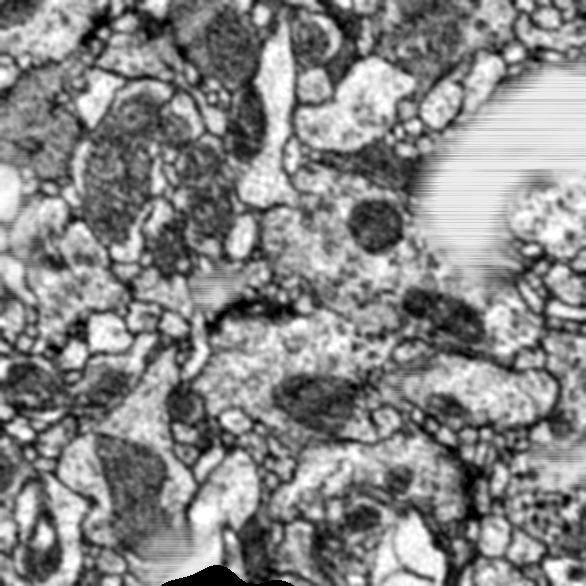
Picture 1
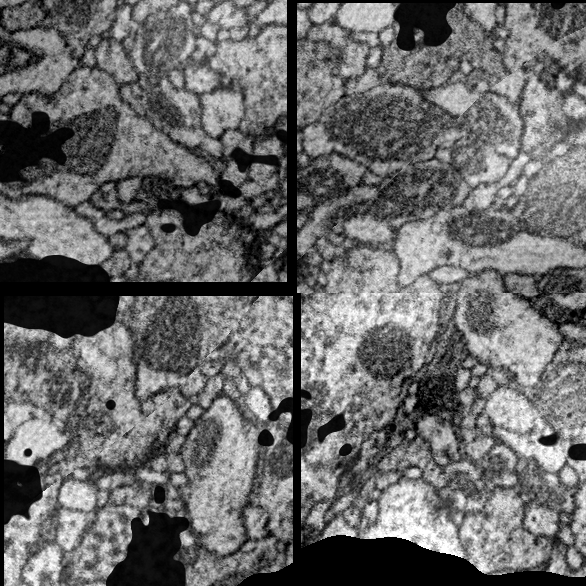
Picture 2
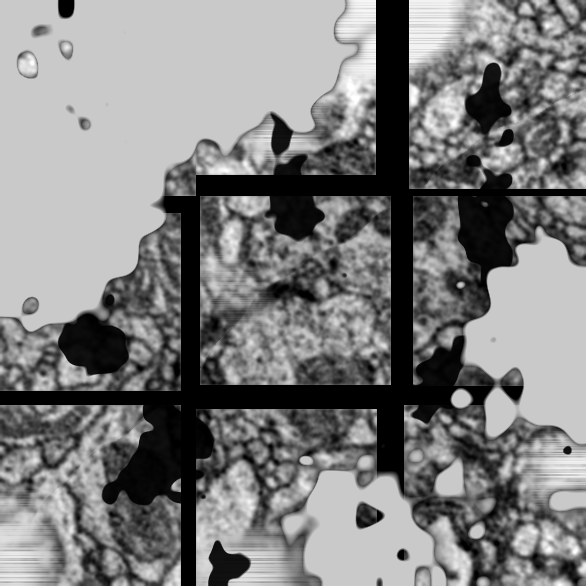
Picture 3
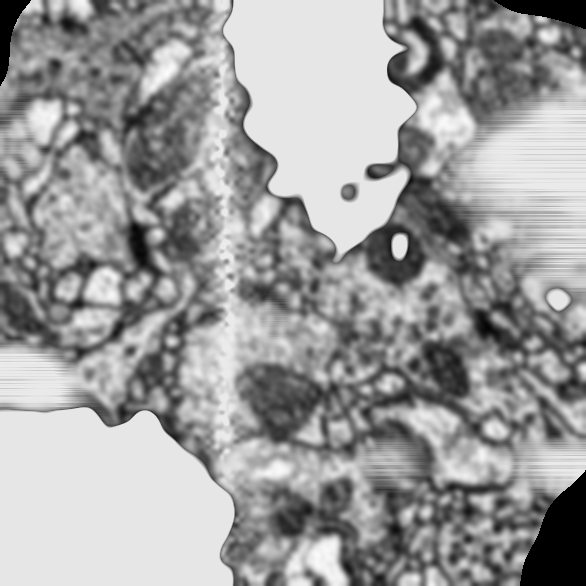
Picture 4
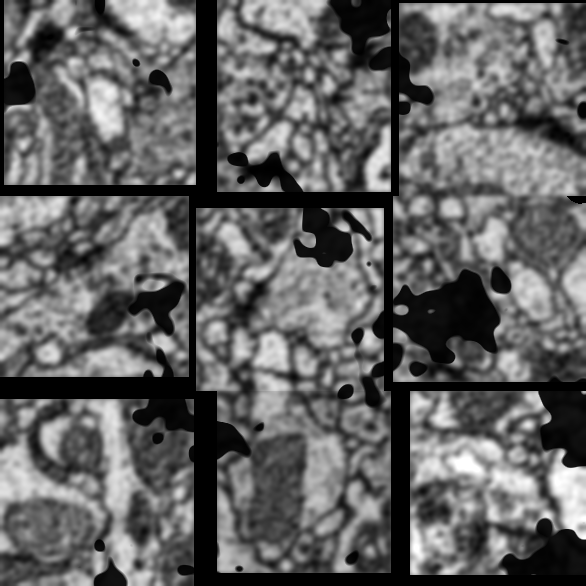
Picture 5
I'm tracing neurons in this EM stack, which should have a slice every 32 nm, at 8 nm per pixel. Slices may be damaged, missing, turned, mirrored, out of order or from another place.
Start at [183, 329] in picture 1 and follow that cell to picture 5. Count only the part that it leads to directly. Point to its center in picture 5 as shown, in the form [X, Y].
[215, 334]

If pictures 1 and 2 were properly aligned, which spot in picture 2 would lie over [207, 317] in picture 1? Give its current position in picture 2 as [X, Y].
[243, 210]

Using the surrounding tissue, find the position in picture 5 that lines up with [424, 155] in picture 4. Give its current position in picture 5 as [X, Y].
[13, 527]

